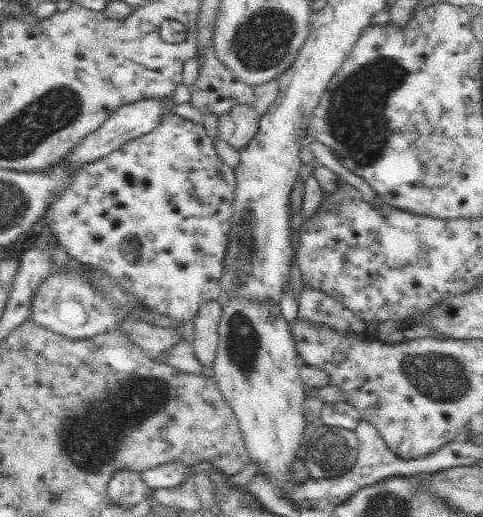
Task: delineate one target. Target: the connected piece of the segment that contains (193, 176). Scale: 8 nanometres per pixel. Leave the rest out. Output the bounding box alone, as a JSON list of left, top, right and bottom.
[45,113,235,322]

